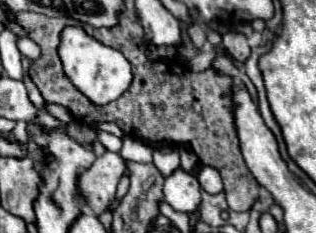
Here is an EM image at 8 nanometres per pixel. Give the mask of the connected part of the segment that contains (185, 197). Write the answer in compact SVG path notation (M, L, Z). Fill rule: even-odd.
M181 168L165 178L163 198L171 204L173 210L193 214L201 208L201 186L195 174L187 174Z

